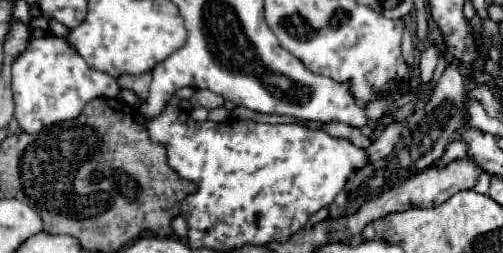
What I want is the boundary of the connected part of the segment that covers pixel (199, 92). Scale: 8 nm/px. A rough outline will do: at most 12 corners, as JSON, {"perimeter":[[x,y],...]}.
{"perimeter":[[196,89],[192,103],[216,109],[224,105],[220,95]]}

